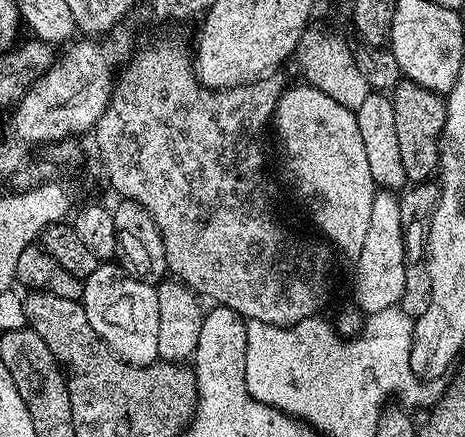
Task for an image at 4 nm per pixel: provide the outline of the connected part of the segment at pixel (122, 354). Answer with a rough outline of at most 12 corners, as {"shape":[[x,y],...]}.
{"shape":[[113,262],[84,277],[91,330],[120,360],[156,364],[156,287]]}

